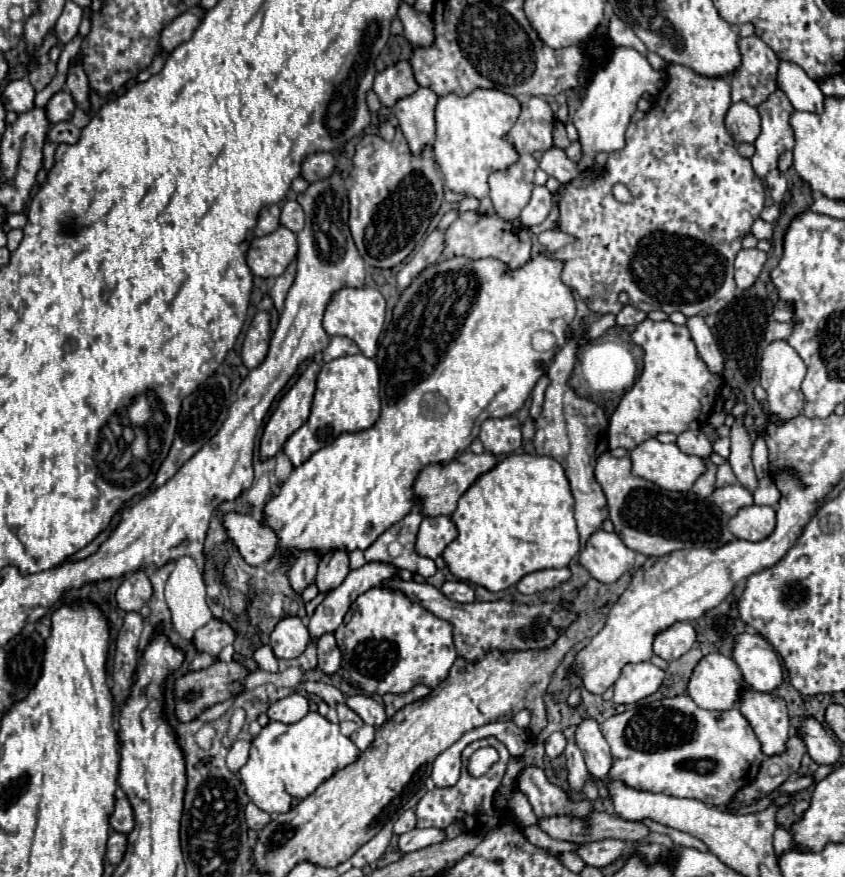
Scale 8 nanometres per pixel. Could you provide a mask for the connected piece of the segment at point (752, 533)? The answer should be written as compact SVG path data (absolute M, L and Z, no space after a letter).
M747 506L741 508L731 520L729 520L729 530L735 534L739 540L747 542L761 542L775 530L775 510L771 506Z

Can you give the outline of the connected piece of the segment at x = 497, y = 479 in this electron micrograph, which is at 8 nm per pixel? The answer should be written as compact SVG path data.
M531 454L509 456L501 460L491 472L483 474L465 492L465 496L461 496L457 510L451 514L459 536L445 548L443 558L457 578L479 584L491 592L515 586L525 574L545 568L563 568L579 554L579 534L575 528L573 504L575 500L569 490L569 480L557 460Z

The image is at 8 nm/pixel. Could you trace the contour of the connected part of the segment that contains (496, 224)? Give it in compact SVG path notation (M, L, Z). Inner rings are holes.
M461 214L445 232L445 248L441 252L441 258L453 258L453 256L467 256L467 258L497 258L505 262L511 270L517 266L523 266L531 258L531 238L529 230L507 224L499 216L479 216L479 214Z

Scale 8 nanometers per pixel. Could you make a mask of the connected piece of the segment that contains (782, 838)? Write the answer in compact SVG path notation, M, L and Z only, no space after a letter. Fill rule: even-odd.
M780 825L777 826L774 835L773 847L777 854L777 857L780 857L783 852L789 850L792 847L792 836L790 832Z

